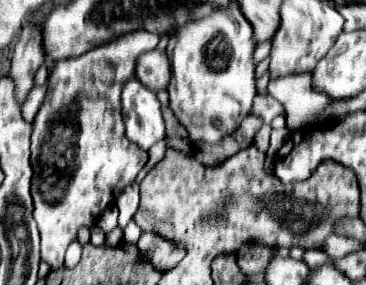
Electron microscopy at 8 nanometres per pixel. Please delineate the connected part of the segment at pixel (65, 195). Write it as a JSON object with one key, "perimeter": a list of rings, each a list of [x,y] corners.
{"perimeter":[[[136,31],[120,35],[80,57],[70,57],[68,61],[58,61],[50,75],[46,99],[34,119],[32,131],[32,199],[34,199],[34,221],[40,231],[40,255],[52,269],[64,265],[64,253],[68,245],[76,239],[82,225],[92,225],[100,213],[110,207],[122,189],[130,185],[140,169],[148,161],[148,153],[138,145],[132,145],[124,133],[124,119],[120,113],[120,93],[126,81],[136,75],[136,61],[140,53],[156,49],[158,35],[148,31]]]}

